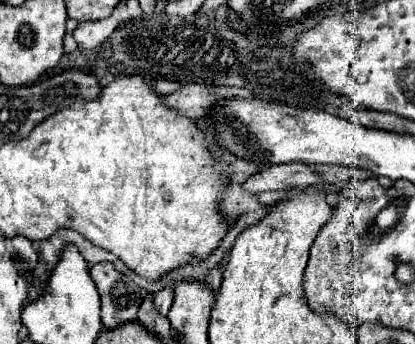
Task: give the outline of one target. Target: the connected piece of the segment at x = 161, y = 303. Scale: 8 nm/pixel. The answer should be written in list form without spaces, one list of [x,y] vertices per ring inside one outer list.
[[[161,288],[159,292],[155,292],[155,306],[163,316],[167,316],[171,302],[173,302],[173,290],[171,288]]]

